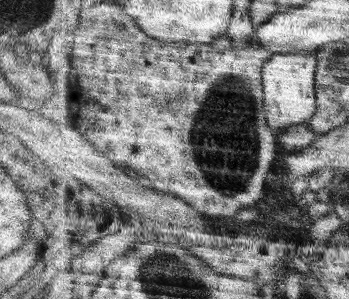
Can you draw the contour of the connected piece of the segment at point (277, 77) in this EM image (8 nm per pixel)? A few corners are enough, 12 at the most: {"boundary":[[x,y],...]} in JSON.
{"boundary":[[316,53],[274,54],[265,106],[282,136],[318,112]]}

